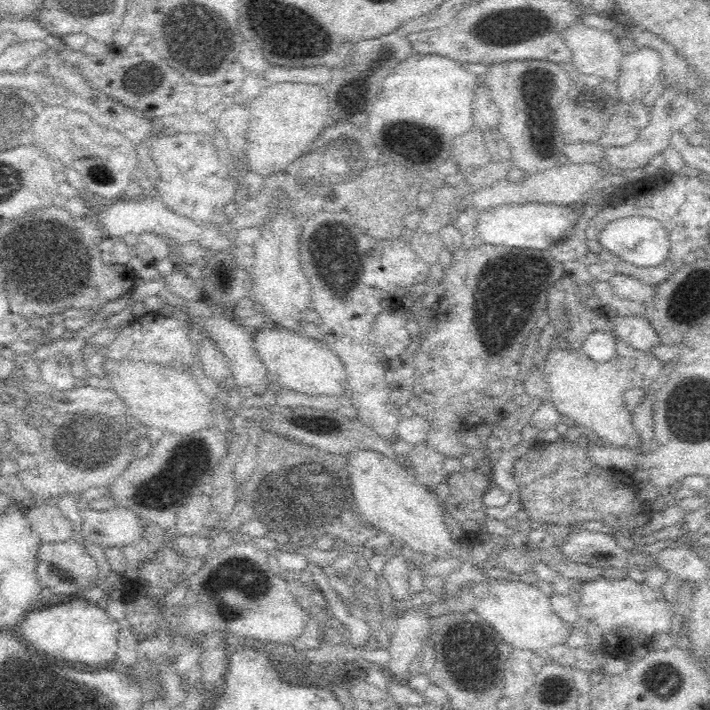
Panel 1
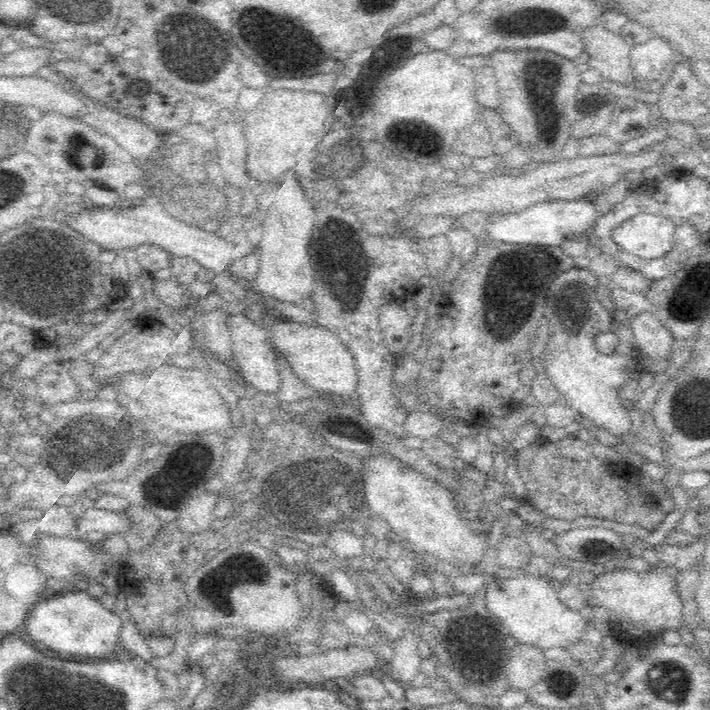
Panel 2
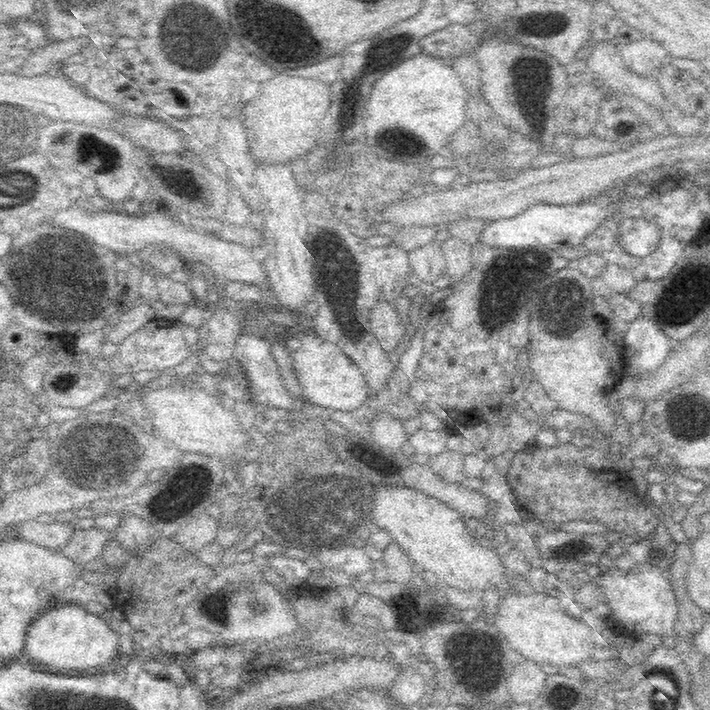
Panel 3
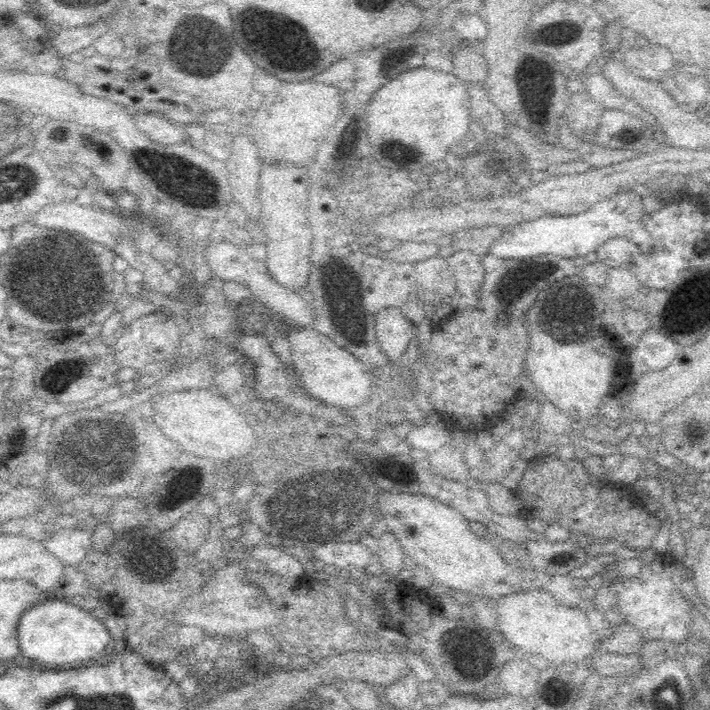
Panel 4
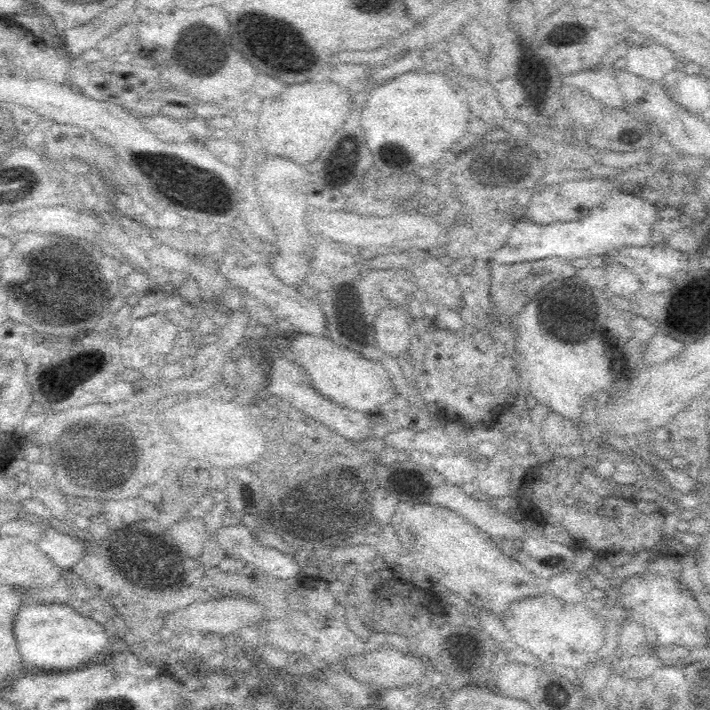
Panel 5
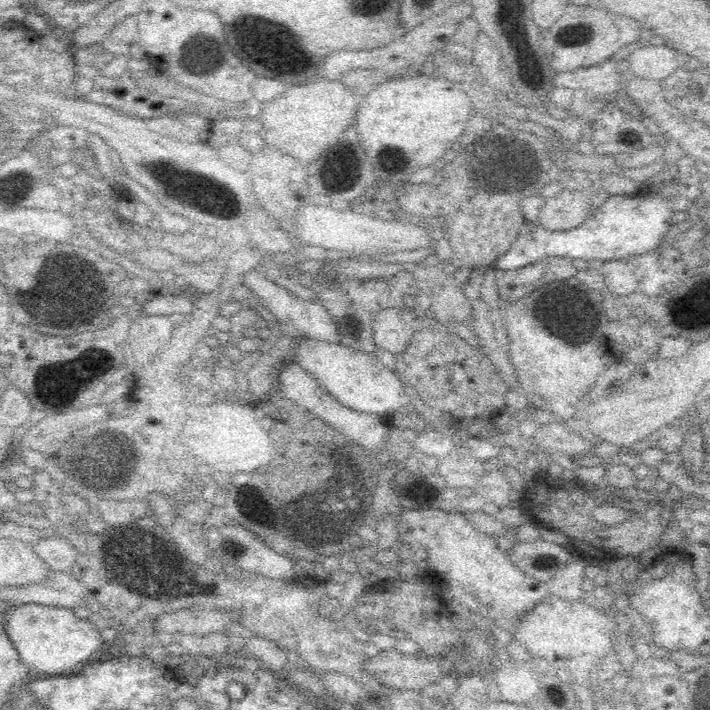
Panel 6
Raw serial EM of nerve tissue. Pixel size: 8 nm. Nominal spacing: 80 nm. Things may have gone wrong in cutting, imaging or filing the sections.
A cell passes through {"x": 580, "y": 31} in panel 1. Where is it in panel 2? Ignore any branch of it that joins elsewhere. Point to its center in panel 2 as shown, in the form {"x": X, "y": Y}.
{"x": 610, "y": 51}

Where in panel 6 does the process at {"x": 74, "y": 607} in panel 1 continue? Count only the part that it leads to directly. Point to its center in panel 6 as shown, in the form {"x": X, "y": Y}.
{"x": 51, "y": 641}

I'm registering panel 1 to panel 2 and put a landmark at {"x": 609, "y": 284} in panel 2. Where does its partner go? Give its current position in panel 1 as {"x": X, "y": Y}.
{"x": 604, "y": 291}

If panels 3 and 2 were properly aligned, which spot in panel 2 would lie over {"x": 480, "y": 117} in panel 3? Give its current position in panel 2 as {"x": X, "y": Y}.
{"x": 491, "y": 117}

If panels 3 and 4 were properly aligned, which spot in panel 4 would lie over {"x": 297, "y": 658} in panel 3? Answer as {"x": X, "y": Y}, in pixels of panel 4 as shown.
{"x": 291, "y": 651}

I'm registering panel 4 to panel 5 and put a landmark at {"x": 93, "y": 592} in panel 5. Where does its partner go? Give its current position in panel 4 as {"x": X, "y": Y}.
{"x": 93, "y": 592}

